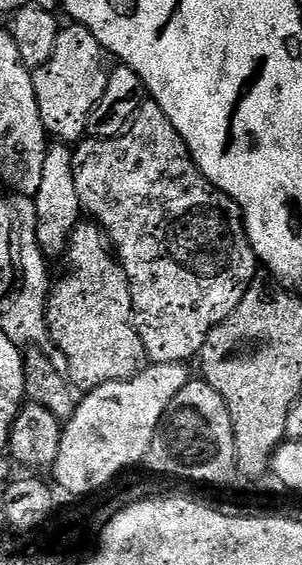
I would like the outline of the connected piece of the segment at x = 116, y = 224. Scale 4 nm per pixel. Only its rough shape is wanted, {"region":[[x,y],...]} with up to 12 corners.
{"region":[[145,100],[73,149],[153,363],[257,281],[239,206]]}

